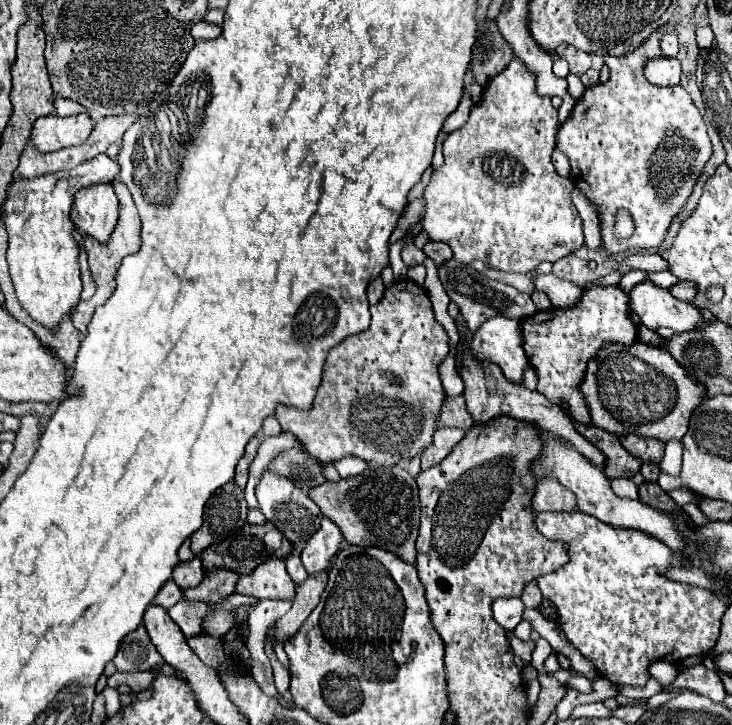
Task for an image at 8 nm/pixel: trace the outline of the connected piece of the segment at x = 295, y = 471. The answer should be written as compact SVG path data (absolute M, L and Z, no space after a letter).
M301 445L281 451L269 463L269 471L293 481L301 491L309 491L311 487L317 487L325 481L321 473L321 463L317 463Z

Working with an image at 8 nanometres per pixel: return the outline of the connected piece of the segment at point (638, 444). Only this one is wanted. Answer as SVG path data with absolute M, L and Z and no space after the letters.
M627 435L621 439L621 445L625 447L627 453L631 453L633 457L637 457L639 461L647 463L659 463L661 461L661 455L663 455L663 449L665 445L661 441L655 441L655 439L643 439L643 437L637 437L637 435Z

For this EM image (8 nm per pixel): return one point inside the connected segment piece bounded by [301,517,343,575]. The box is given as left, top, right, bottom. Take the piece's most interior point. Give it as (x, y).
(319, 550)

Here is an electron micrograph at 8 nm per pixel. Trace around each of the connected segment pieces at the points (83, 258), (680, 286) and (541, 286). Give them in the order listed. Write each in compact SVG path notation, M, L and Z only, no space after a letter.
M74 231L73 237L77 243L79 243L80 255L79 255L79 265L81 270L81 278L82 278L82 291L79 301L88 300L91 295L93 295L93 291L95 291L95 283L93 283L93 277L91 277L91 271L89 271L89 266L87 262L87 255L85 249L83 247L83 239L82 236Z
M679 281L677 285L673 285L671 289L669 289L669 293L673 293L677 299L681 299L681 301L693 301L695 299L695 283L691 283L691 281Z
M553 273L539 275L535 279L535 287L537 287L537 291L547 293L547 297L551 299L555 309L575 307L581 301L581 293L583 293L581 287L577 287L577 285L565 281L565 279L559 279Z

